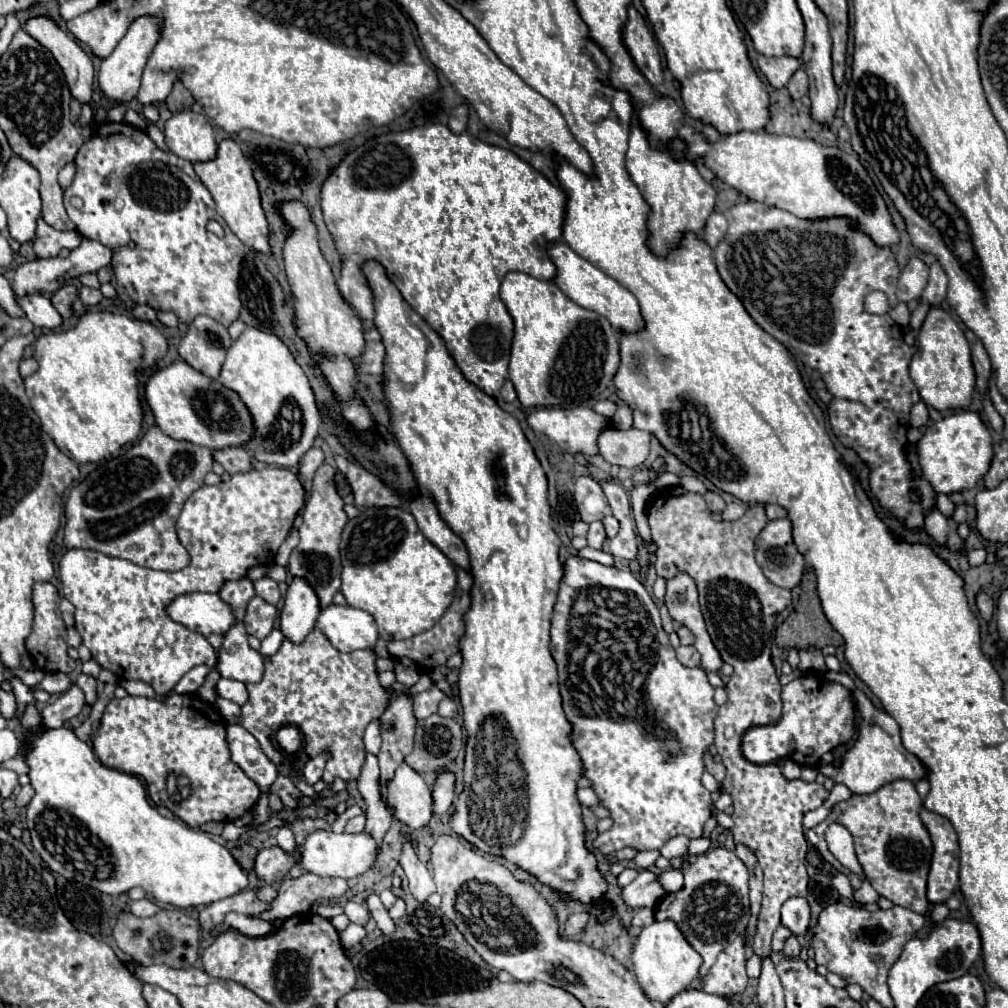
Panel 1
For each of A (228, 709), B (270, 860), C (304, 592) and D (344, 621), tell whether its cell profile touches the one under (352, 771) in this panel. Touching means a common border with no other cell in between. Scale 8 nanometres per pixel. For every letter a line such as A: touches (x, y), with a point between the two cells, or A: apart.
A: touches (240, 714)
B: apart
C: touches (301, 641)
D: touches (335, 647)

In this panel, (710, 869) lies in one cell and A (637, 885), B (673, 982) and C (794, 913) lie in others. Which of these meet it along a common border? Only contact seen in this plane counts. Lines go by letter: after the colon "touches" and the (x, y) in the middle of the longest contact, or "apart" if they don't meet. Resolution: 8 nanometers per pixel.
A: touches (659, 899)
B: touches (686, 941)
C: apart

